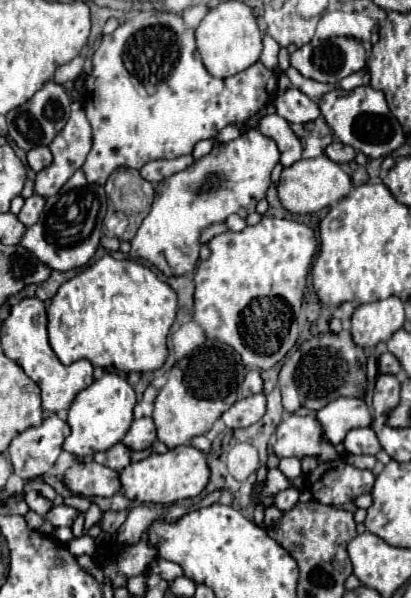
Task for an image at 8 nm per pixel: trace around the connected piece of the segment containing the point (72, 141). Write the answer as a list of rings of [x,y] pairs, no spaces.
[[[74,101],[72,103],[72,115],[70,115],[66,127],[50,143],[50,151],[52,151],[54,159],[52,159],[52,163],[48,167],[44,167],[36,175],[34,191],[38,195],[42,195],[42,197],[50,197],[50,195],[58,193],[60,187],[82,167],[82,163],[86,161],[86,155],[90,153],[90,147],[92,147],[92,129],[90,129],[90,123],[86,119],[86,111],[84,111],[84,107],[82,107],[80,101]]]

